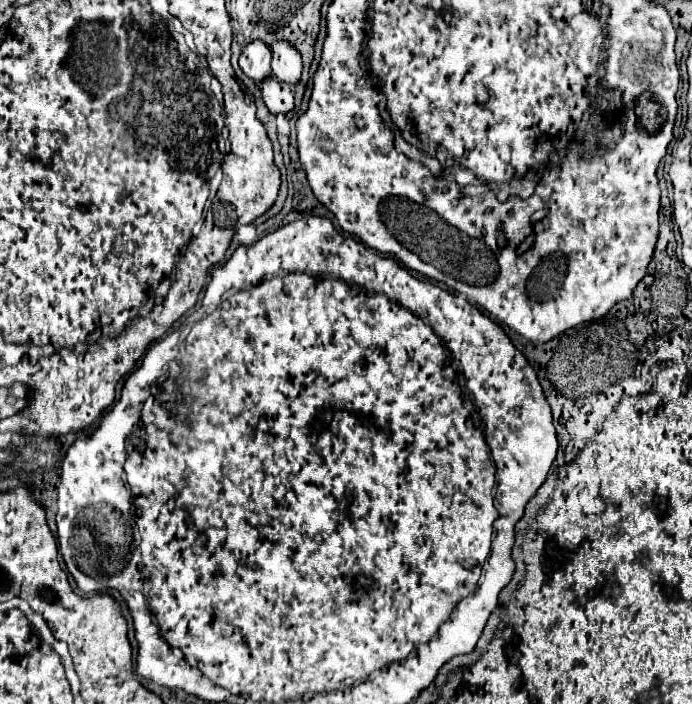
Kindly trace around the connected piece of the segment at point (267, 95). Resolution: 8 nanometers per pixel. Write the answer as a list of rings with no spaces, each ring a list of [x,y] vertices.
[[[271,78],[261,84],[261,92],[271,114],[289,114],[293,110],[293,92],[287,84]]]

